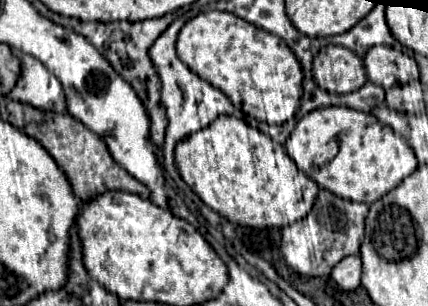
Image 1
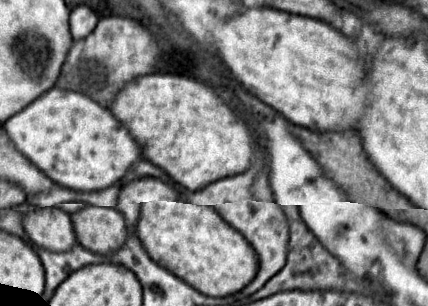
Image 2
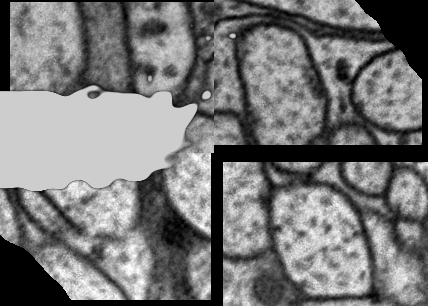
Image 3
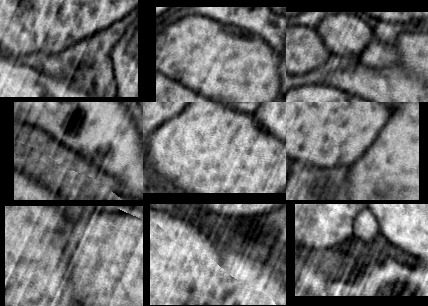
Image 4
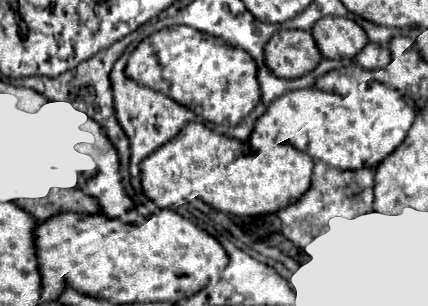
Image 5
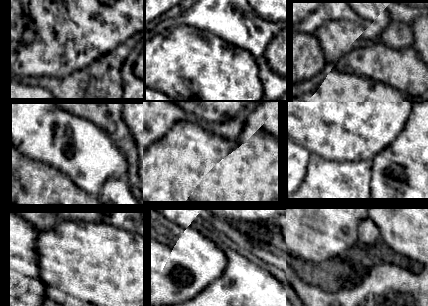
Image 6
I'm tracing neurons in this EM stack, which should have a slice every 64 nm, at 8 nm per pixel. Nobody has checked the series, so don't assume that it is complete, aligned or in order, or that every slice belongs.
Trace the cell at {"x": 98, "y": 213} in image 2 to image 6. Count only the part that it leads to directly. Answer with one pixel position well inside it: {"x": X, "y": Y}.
{"x": 297, "y": 57}

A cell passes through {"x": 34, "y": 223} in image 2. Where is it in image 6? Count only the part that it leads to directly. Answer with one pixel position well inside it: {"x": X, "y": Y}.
{"x": 342, "y": 41}

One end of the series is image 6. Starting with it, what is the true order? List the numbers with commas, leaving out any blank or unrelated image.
6, 5, 4, 3, 2, 1

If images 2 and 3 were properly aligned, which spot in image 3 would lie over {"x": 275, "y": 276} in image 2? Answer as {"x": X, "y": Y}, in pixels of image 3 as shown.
{"x": 236, "y": 16}

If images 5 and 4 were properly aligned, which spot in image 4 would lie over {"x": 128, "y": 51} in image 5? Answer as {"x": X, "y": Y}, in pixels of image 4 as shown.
{"x": 126, "y": 30}

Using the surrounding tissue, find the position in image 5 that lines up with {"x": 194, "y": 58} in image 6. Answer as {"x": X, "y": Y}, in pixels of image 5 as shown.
{"x": 190, "y": 59}

